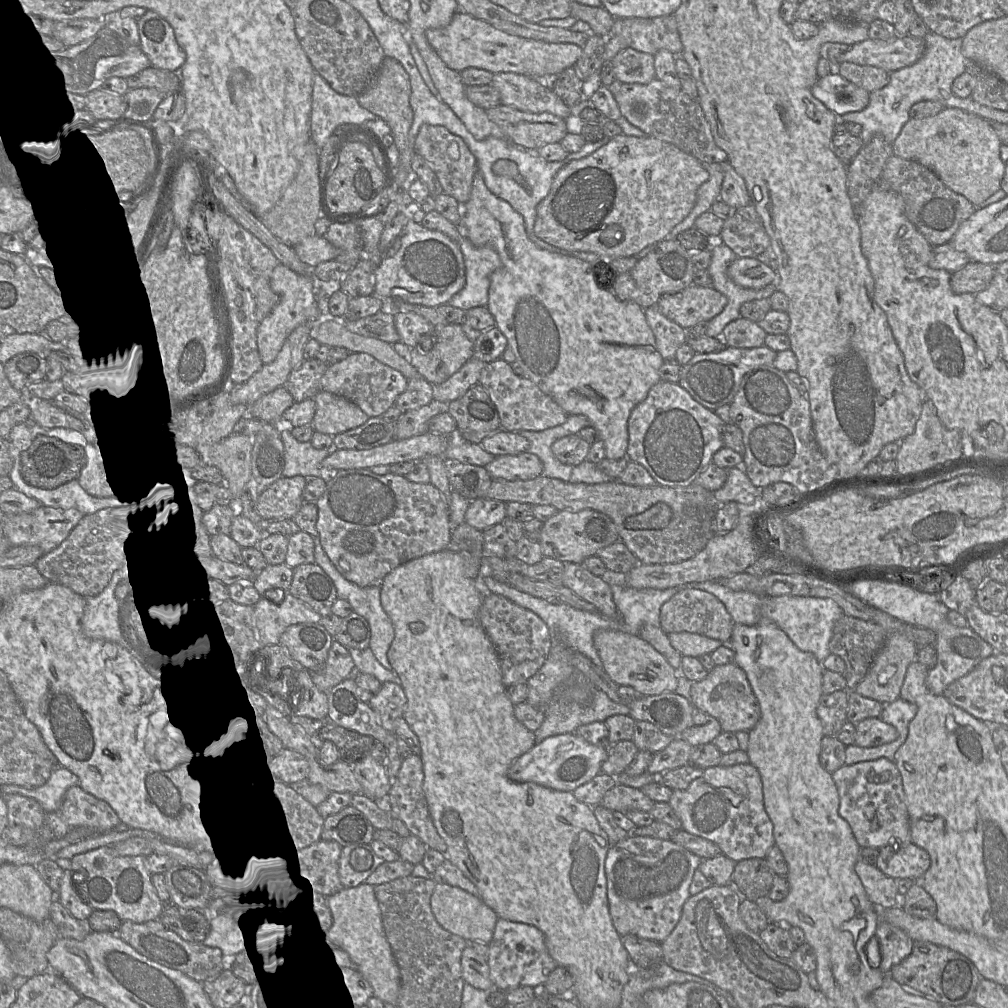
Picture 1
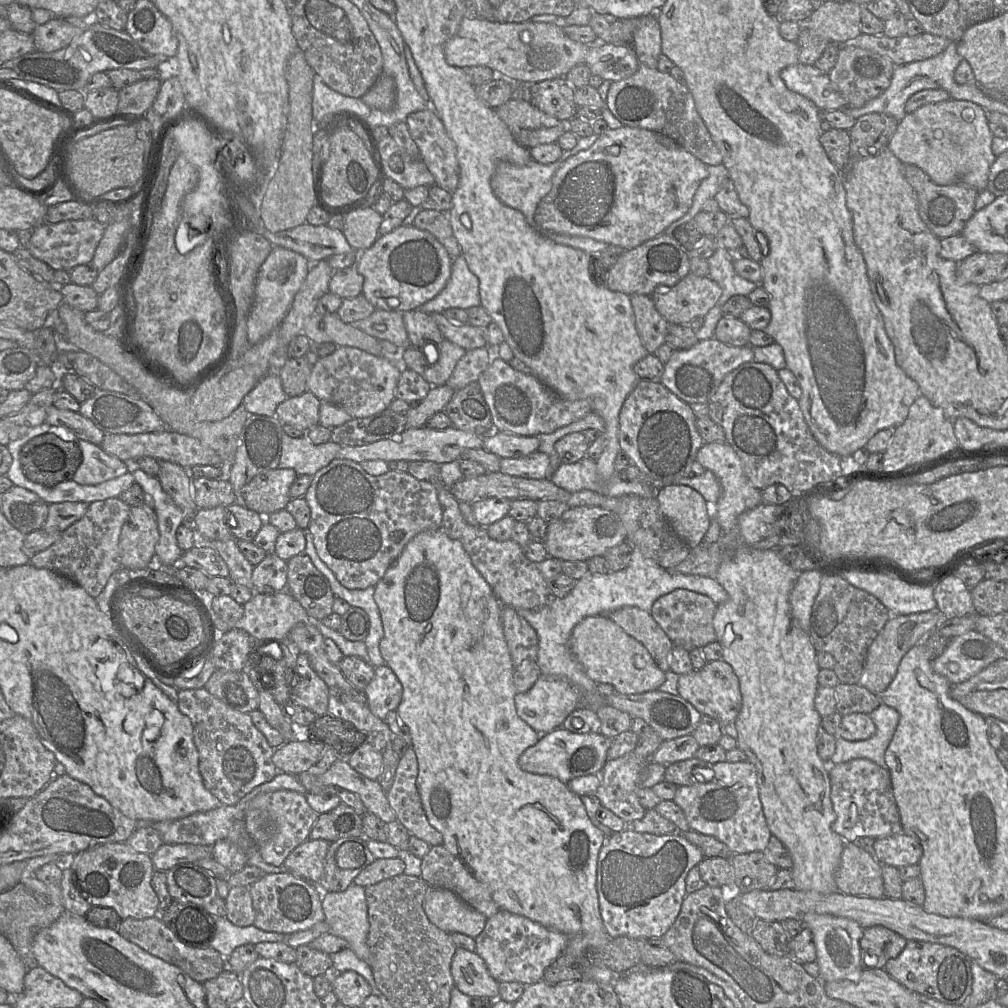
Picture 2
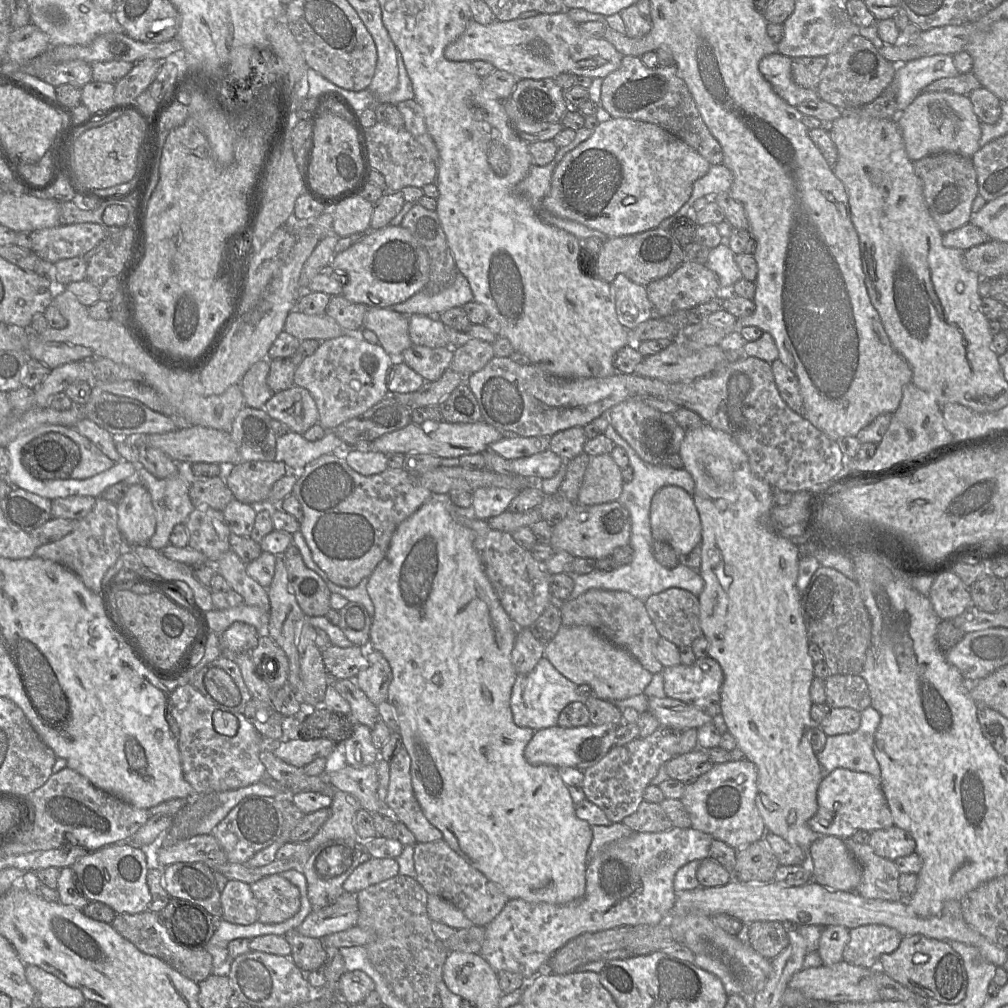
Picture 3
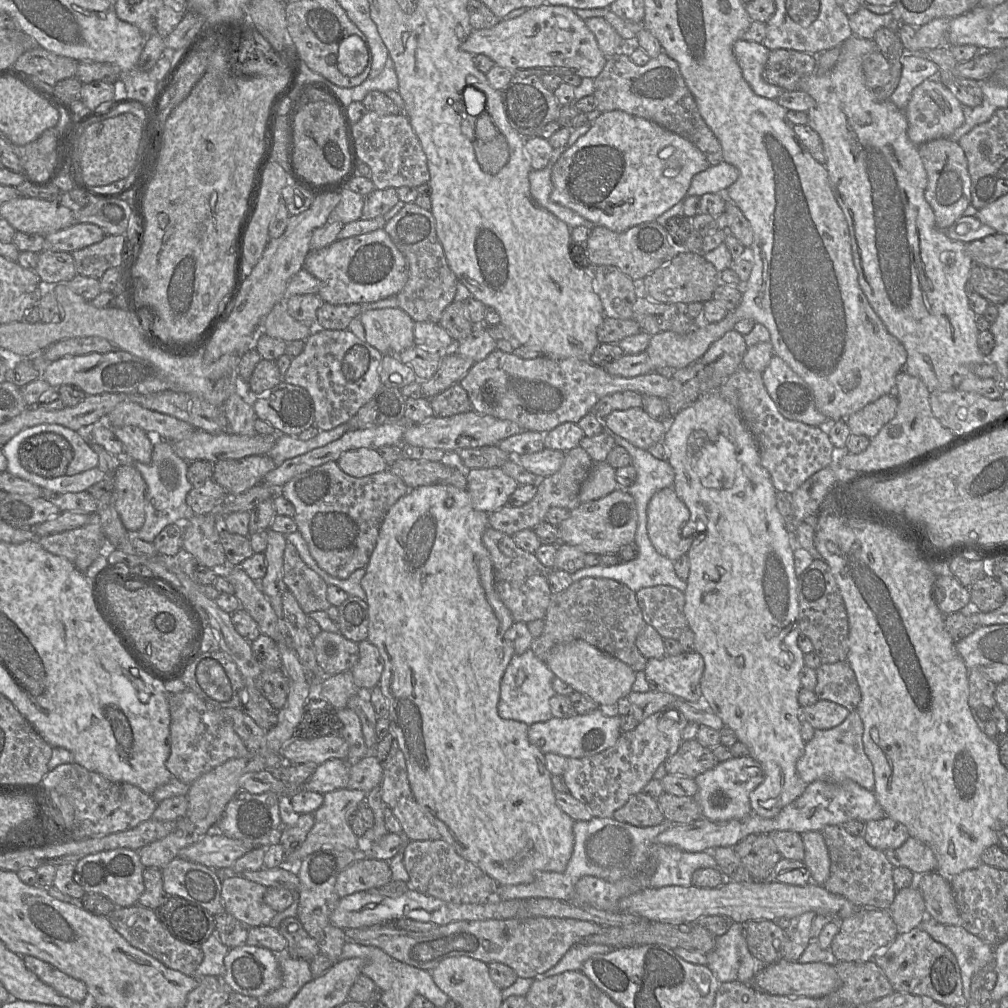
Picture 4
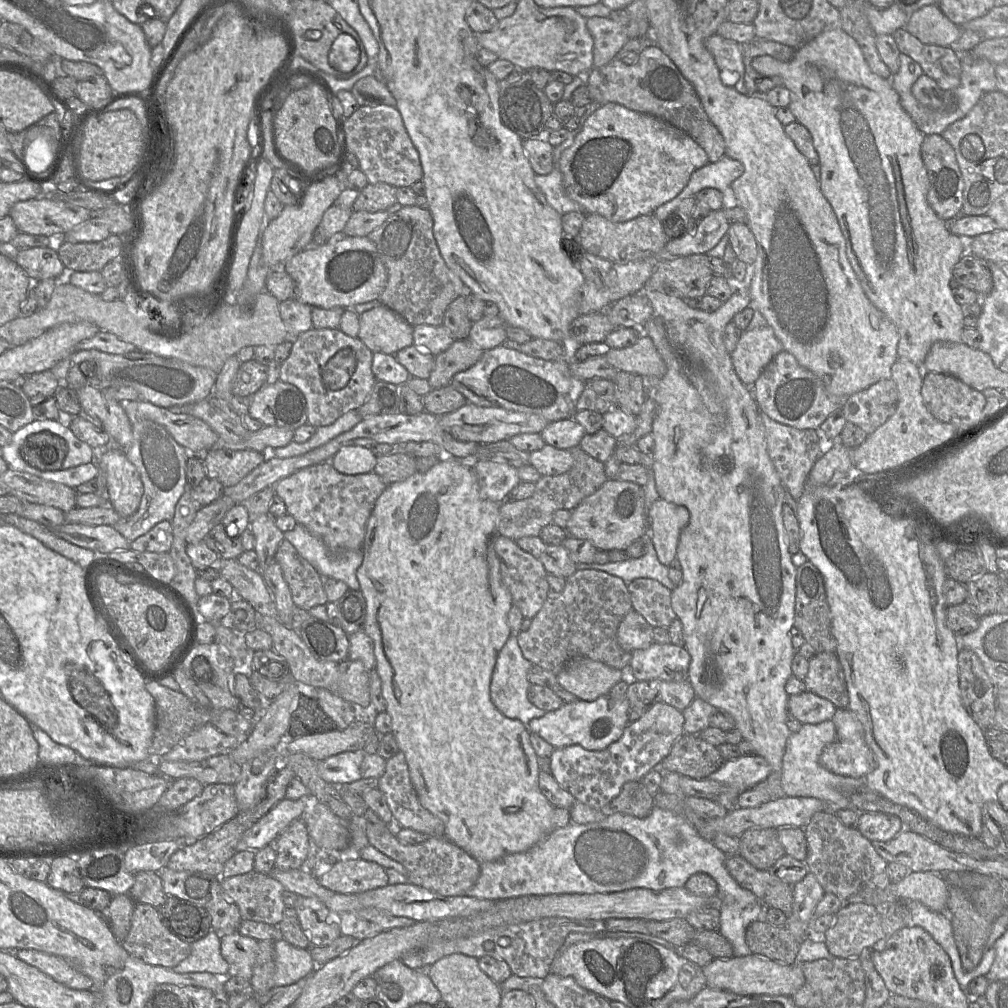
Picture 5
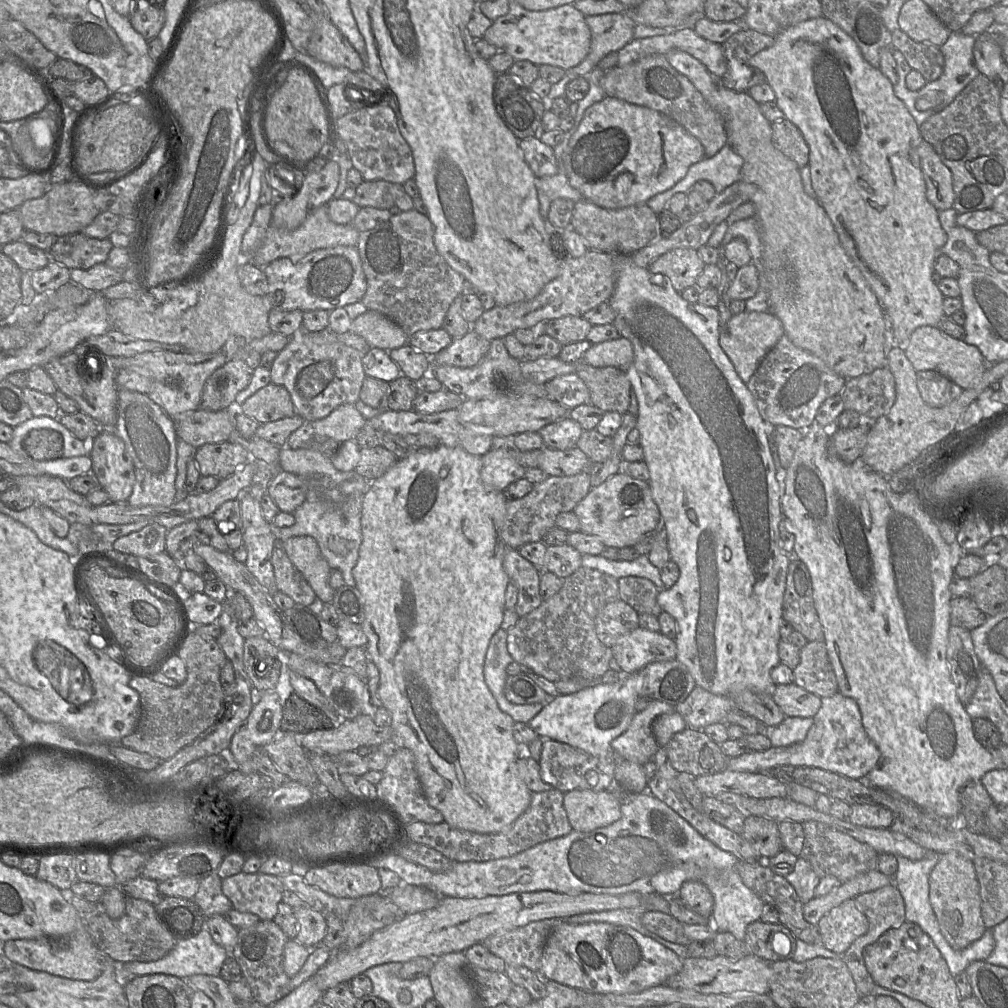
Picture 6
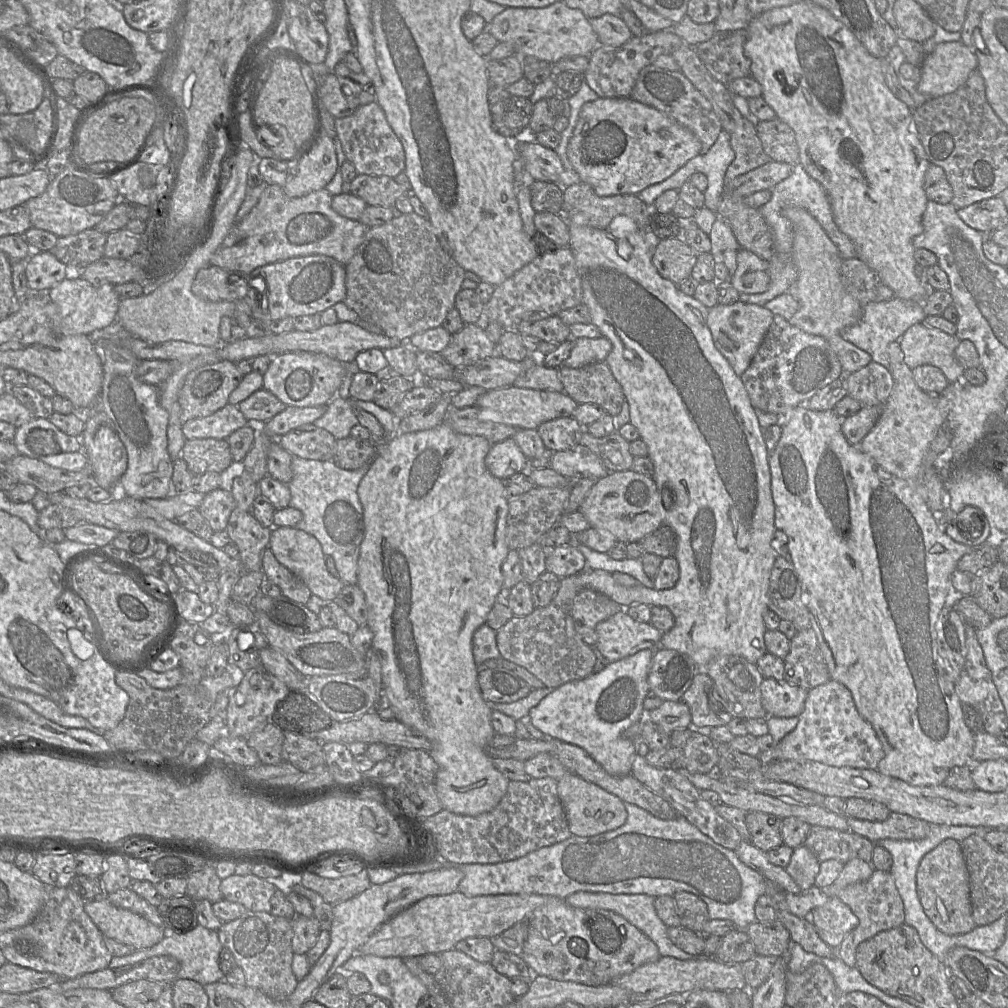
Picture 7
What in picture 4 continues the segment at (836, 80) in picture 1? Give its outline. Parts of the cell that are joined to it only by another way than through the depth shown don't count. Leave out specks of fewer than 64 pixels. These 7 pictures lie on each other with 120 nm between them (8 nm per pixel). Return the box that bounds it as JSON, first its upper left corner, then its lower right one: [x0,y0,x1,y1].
[733,39,786,100]

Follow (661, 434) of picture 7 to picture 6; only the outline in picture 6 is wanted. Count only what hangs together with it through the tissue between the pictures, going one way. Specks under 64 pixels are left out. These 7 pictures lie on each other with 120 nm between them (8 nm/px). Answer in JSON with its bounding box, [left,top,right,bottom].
[608,263,790,696]

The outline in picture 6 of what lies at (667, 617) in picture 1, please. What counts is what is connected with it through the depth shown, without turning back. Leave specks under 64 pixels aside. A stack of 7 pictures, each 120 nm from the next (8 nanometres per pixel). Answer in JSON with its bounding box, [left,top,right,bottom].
[618,576,662,617]

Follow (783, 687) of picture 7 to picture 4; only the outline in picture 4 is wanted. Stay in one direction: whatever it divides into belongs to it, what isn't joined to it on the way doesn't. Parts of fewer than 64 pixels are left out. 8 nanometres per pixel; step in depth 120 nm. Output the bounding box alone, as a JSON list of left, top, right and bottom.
[801,699,849,730]

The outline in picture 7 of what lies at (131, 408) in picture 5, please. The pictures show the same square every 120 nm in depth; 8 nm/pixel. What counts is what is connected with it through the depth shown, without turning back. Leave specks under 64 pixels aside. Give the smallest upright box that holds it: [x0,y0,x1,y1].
[182,403,248,439]

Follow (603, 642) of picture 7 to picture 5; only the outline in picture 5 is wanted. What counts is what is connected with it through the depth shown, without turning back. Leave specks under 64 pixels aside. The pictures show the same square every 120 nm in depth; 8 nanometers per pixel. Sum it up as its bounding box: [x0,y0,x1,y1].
[629,643,691,682]

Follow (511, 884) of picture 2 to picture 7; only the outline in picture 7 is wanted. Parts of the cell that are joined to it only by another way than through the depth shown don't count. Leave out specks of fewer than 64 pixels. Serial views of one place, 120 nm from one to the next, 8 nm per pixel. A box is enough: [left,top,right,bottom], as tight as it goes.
[357,422,510,817]

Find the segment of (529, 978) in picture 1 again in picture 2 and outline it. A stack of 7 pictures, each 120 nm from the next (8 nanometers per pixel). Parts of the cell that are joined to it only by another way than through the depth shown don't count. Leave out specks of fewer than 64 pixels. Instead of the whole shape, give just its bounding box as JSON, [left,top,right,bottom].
[475,909,569,986]

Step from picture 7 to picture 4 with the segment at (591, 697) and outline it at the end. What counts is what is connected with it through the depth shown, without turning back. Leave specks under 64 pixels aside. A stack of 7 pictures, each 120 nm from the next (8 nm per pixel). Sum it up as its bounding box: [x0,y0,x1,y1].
[528,708,621,758]

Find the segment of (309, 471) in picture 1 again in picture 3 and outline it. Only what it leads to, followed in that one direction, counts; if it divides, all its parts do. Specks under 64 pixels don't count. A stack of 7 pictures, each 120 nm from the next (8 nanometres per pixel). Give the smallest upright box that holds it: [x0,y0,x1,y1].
[274,431,343,473]

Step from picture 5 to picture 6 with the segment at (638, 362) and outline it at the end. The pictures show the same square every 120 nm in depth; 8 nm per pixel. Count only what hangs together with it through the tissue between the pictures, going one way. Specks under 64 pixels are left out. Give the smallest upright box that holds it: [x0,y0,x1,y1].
[581,337,633,371]

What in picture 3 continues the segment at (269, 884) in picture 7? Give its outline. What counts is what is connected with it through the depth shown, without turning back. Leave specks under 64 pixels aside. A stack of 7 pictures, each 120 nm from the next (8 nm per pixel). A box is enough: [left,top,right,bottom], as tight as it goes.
[220,880,258,925]

